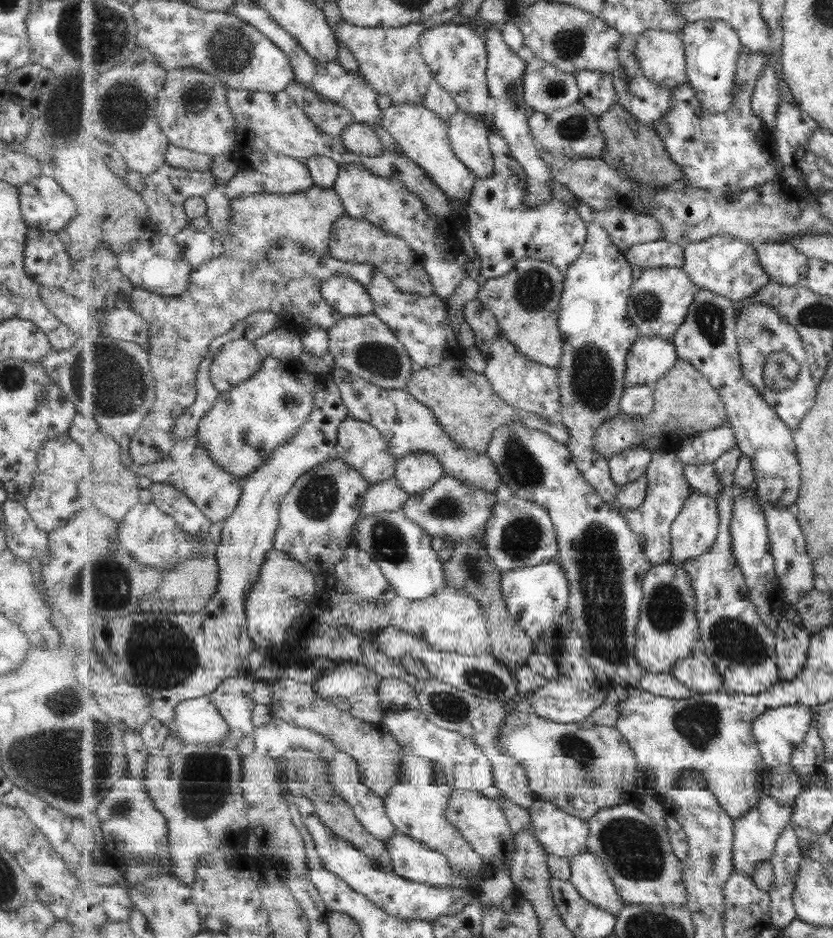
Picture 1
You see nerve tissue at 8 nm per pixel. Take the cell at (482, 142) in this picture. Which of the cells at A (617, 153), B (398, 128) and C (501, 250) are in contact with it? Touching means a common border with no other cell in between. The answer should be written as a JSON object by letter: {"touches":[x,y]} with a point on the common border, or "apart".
{"A":"apart","B":{"touches":[457,155]},"C":{"touches":[493,158]}}

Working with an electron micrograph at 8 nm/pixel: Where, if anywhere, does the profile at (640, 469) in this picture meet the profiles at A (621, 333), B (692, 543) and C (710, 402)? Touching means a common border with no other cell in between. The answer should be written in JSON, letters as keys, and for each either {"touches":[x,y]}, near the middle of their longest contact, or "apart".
{"A":{"touches":[611,473]},"B":"apart","C":{"touches":[632,447]}}

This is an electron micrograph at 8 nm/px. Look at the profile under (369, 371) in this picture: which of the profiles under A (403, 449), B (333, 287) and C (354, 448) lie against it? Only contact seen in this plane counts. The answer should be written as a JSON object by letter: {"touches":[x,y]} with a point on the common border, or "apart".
{"A":{"touches":[368,380]},"B":{"touches":[359,315]},"C":"apart"}

